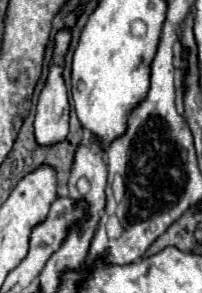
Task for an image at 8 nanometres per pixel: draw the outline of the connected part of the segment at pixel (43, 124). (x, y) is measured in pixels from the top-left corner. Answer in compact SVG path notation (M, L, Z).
M58 32L56 36L56 48L54 58L50 62L50 76L48 82L40 94L38 106L36 106L36 122L34 122L34 136L38 146L54 146L58 142L64 142L68 136L68 92L62 80L62 58L70 42L70 32Z

